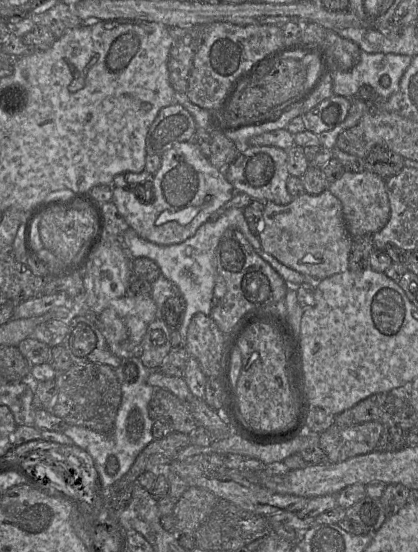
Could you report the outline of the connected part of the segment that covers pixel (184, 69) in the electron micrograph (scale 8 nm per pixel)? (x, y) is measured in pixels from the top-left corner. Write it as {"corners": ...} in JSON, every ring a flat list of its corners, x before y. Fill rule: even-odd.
{"corners":[[208,24,169,28,172,38,168,58,169,81,177,93,186,93,194,56,208,33]]}

